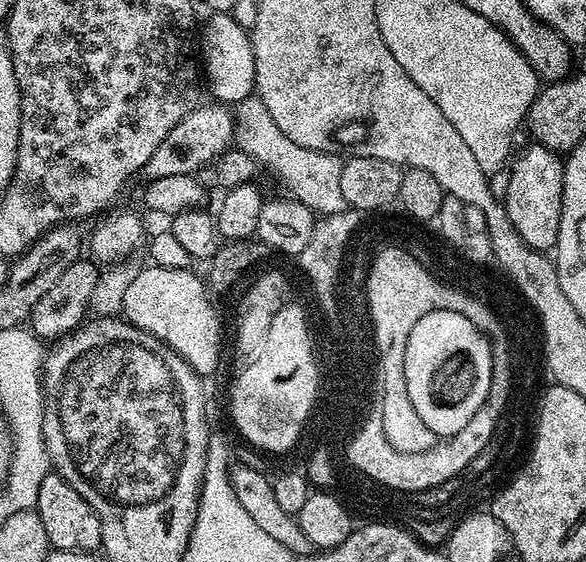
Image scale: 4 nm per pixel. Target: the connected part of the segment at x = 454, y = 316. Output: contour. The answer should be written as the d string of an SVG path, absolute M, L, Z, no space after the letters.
M437 310L433 314L425 314L425 318L421 318L417 326L413 326L413 330L409 330L403 361L405 386L409 386L409 402L413 402L413 410L417 410L417 418L421 418L423 428L435 436L443 436L439 438L455 438L480 409L489 392L491 341L460 312Z

